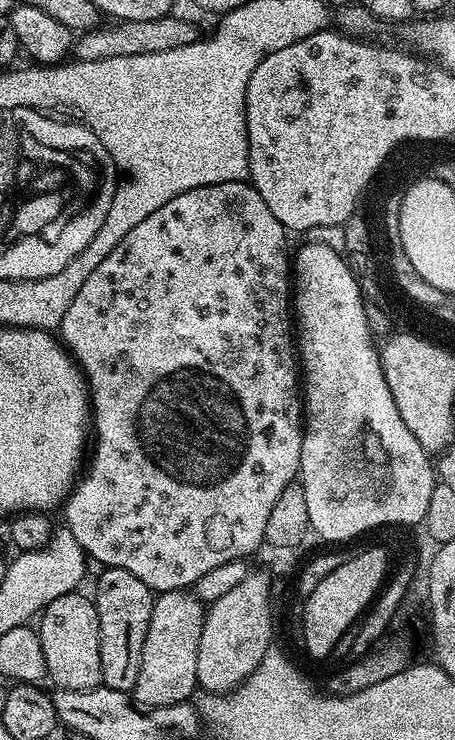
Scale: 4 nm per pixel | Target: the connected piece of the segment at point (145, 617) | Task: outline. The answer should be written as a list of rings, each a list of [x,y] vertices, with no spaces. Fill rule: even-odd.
[[[104,568],[101,573],[96,580],[94,595],[102,658],[100,683],[105,688],[131,693],[138,678],[138,662],[142,662],[142,642],[146,642],[146,630],[150,626],[154,593],[142,578],[134,578],[130,570]]]

